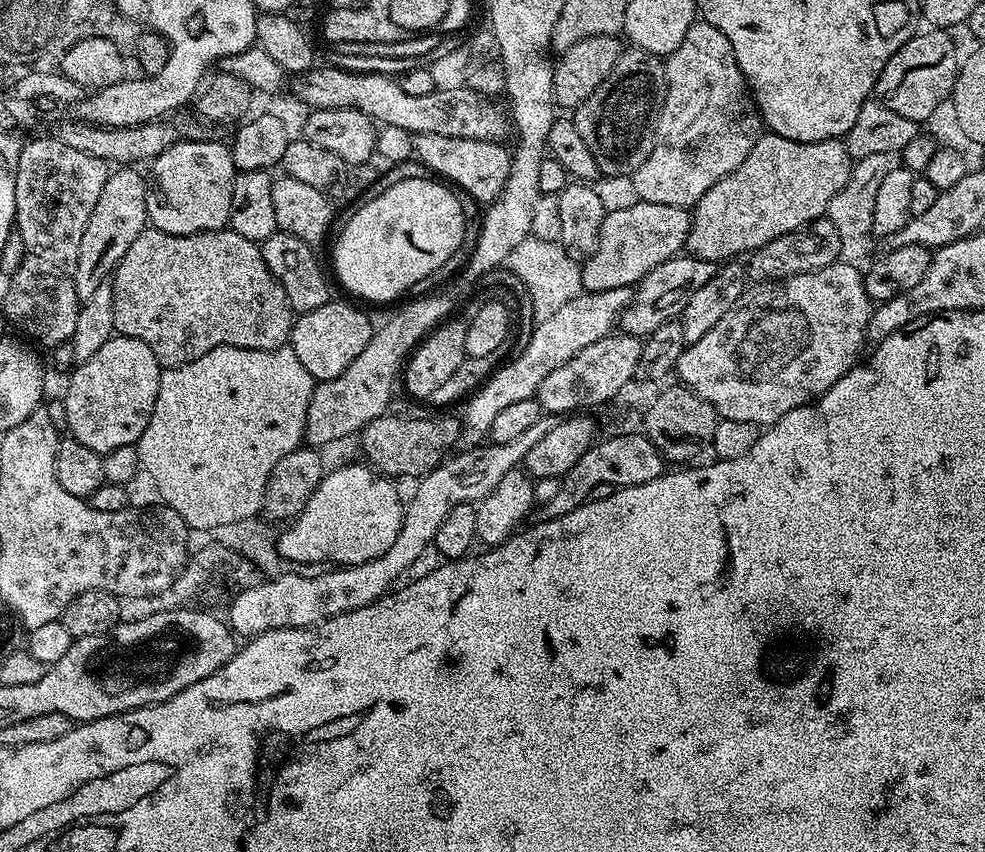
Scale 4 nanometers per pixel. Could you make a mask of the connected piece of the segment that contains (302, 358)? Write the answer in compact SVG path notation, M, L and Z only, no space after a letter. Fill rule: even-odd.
M329 302L318 306L318 310L299 313L295 317L290 337L290 346L294 354L298 354L298 362L306 366L313 381L319 382L338 378L362 350L370 342L374 324L368 321L368 316L360 308L352 304L335 304Z

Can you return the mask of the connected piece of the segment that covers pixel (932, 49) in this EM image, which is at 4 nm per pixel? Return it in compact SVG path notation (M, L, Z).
M944 30L925 31L917 31L892 55L890 62L886 62L882 74L878 74L874 93L881 104L890 106L890 110L902 114L902 118L917 122L930 119L939 110L940 103L951 97L958 71L956 44L947 36L949 33Z

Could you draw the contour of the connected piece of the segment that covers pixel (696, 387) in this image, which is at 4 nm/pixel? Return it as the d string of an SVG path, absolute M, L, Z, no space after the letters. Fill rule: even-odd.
M837 262L822 270L792 276L788 280L753 283L738 298L738 302L734 302L734 306L730 310L726 310L723 318L714 326L710 326L710 330L706 330L706 334L702 334L702 338L698 338L698 342L685 347L684 353L676 363L675 375L680 376L679 383L692 392L696 392L710 406L714 406L717 417L734 422L750 422L757 426L776 424L783 416L790 414L790 410L800 408L803 404L810 404L823 392L830 390L830 386L834 386L834 382L838 382L838 378L842 378L850 369L855 368L861 359L860 351L863 350L864 344L866 345L868 319L872 316L874 307L873 301L869 300L866 294L864 272L856 269L852 264L844 263Z

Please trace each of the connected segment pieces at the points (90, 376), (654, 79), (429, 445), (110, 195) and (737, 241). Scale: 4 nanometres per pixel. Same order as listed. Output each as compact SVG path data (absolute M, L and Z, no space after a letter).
M113 335L112 339L106 342L106 346L98 349L94 358L90 358L84 364L76 364L71 373L72 381L68 384L68 393L63 393L62 396L71 439L101 454L118 450L118 446L136 445L150 422L150 414L154 414L161 371L162 365L158 358L154 358L154 350L150 350L146 342L129 336Z
M633 47L621 51L614 70L610 70L603 84L574 109L578 134L582 142L586 142L590 154L594 154L596 165L605 177L631 177L638 166L646 162L656 140L656 119L664 105L665 87L661 57Z
M385 414L374 418L374 422L370 422L362 430L365 456L363 459L375 471L389 478L397 478L396 476L419 478L425 476L427 472L433 472L457 447L456 440L458 444L462 436L462 424L457 417L455 420L452 416L432 416L427 420L424 416L392 415Z
M120 166L109 171L90 220L86 222L74 274L74 290L78 290L81 302L90 298L90 294L94 294L94 290L98 290L98 286L102 286L111 277L126 250L130 250L130 242L134 242L134 238L138 238L138 234L148 224L148 184L145 177L143 180L136 170L132 166Z
M775 134L761 135L760 141L750 150L750 154L726 178L714 182L706 194L691 209L692 225L688 235L686 252L709 262L728 262L733 258L751 254L756 249L782 238L787 232L797 232L805 228L811 220L819 220L830 206L830 198L846 186L852 173L854 161L849 156L843 139L819 140L818 142L794 142Z

